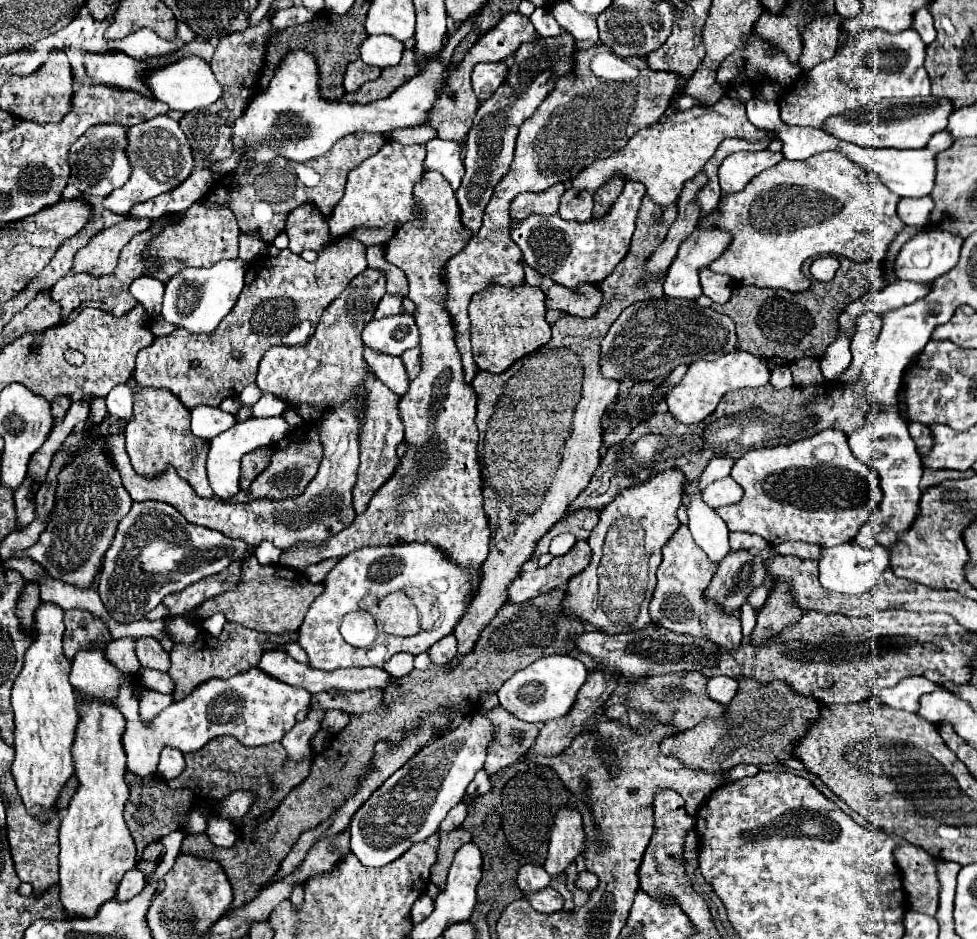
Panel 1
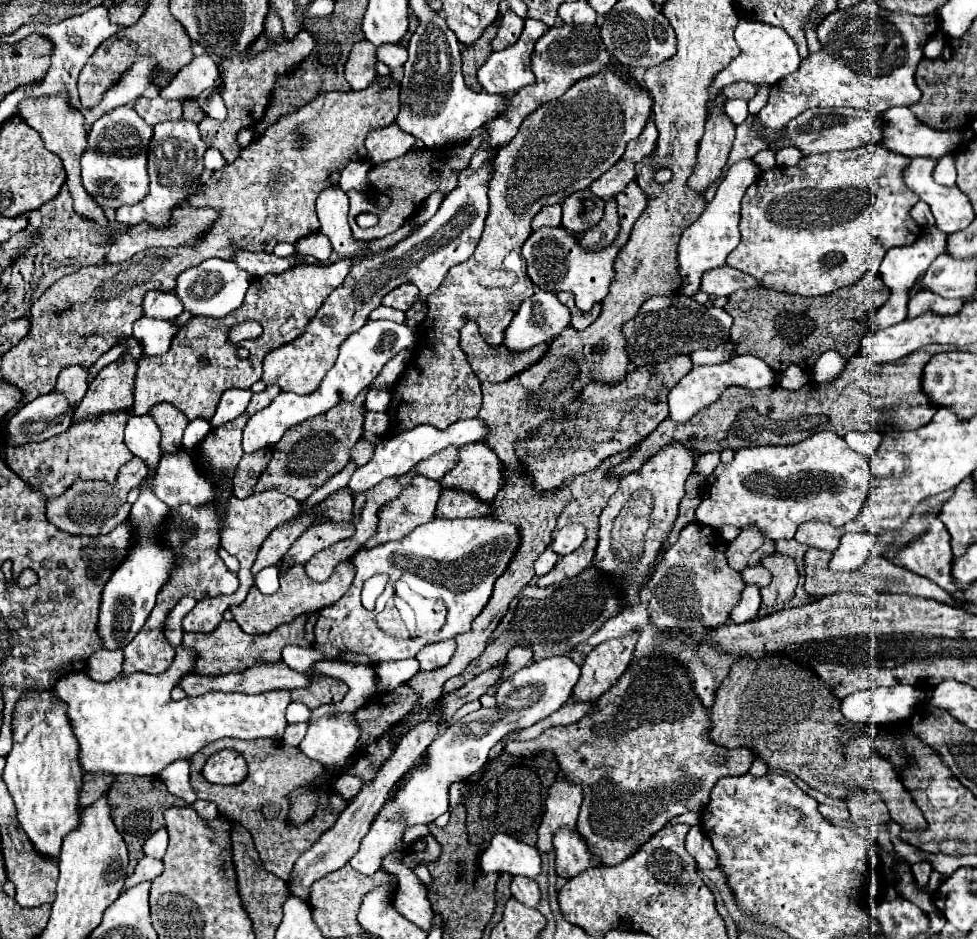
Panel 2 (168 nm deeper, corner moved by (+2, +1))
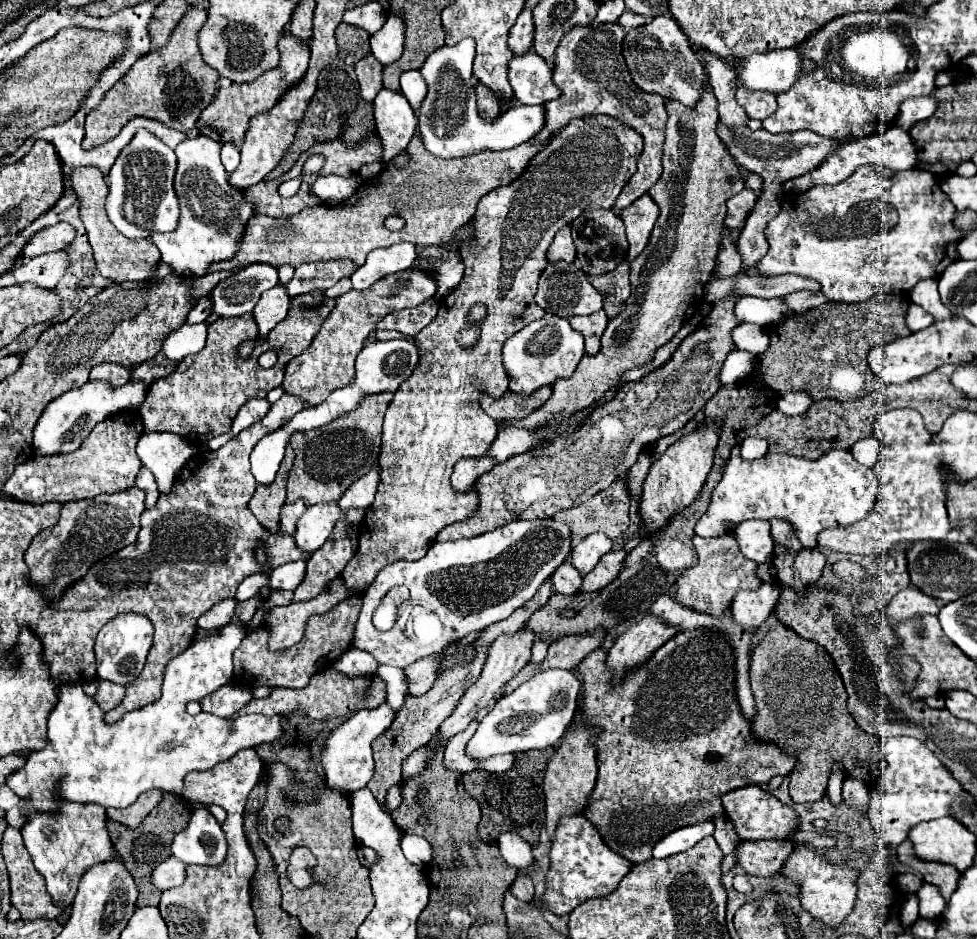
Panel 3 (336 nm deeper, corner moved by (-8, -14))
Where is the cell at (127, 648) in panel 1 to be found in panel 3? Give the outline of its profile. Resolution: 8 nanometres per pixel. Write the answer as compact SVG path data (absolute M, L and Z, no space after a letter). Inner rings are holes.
M102 680L98 684L100 686L98 686L98 694L94 696L94 700L98 702L98 706L104 712L110 712L112 708L116 708L122 702L126 688L120 686L120 684L114 684L114 682L106 682L106 680Z

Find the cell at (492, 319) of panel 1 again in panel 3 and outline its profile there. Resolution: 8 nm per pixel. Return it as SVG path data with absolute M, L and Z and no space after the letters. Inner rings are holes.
M550 386L536 390L534 396L530 398L524 398L514 392L506 392L502 398L492 400L490 396L482 394L480 404L482 404L482 410L488 416L492 416L496 422L504 422L504 420L518 420L522 416L530 416L530 412L542 408L542 404L550 398L550 394L552 394Z

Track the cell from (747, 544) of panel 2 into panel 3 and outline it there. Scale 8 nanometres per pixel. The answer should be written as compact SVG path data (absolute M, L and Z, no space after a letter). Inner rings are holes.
M770 520L772 524L772 540L778 544L784 544L786 548L798 552L802 548L802 542L798 540L798 536L794 536L794 528L790 528L790 524L786 524L786 520Z

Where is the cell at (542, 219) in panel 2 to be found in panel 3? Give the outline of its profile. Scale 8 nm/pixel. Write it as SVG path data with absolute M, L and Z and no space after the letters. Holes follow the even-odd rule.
M564 226L552 240L550 248L548 248L548 260L554 264L554 262L574 262L576 258L576 248L574 248L574 242L570 238L570 226Z

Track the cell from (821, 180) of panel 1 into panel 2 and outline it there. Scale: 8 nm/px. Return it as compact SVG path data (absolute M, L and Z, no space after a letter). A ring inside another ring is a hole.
M864 145L852 151L814 153L802 157L794 167L772 167L760 175L760 179L748 187L742 199L740 219L740 245L728 255L728 265L752 275L760 287L784 291L802 297L816 297L832 293L844 285L856 283L866 271L880 269L880 263L888 249L898 245L910 245L924 231L910 217L912 205L918 197L902 183L902 169L906 159L898 153L888 153L882 145ZM828 253L842 253L844 263L826 267L822 259Z

